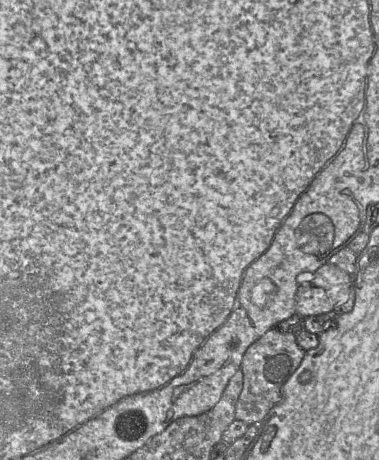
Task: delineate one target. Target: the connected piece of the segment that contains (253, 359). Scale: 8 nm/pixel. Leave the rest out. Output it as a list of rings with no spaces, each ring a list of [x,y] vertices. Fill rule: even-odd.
[[[271,328],[257,339],[244,353],[240,370],[243,372],[243,388],[235,408],[235,418],[244,423],[260,424],[281,401],[282,387],[301,364],[305,351],[299,347],[296,335]]]

